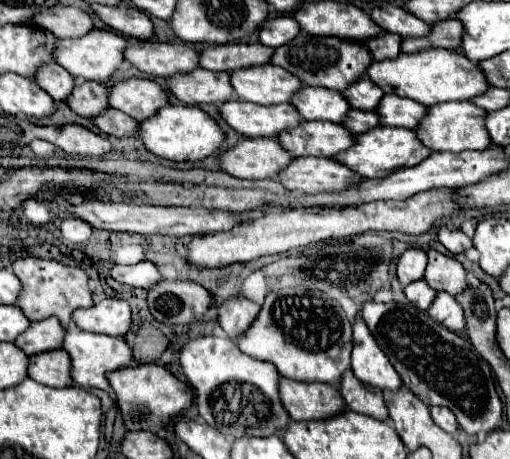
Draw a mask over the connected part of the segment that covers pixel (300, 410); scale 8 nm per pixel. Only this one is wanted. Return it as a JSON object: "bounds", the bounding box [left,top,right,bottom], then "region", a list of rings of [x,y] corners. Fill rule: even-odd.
{"bounds":[279,377,345,421],"region":[[[279,377],[279,399],[295,421],[327,419],[345,409],[345,401],[335,385],[325,383],[295,383]]]}

